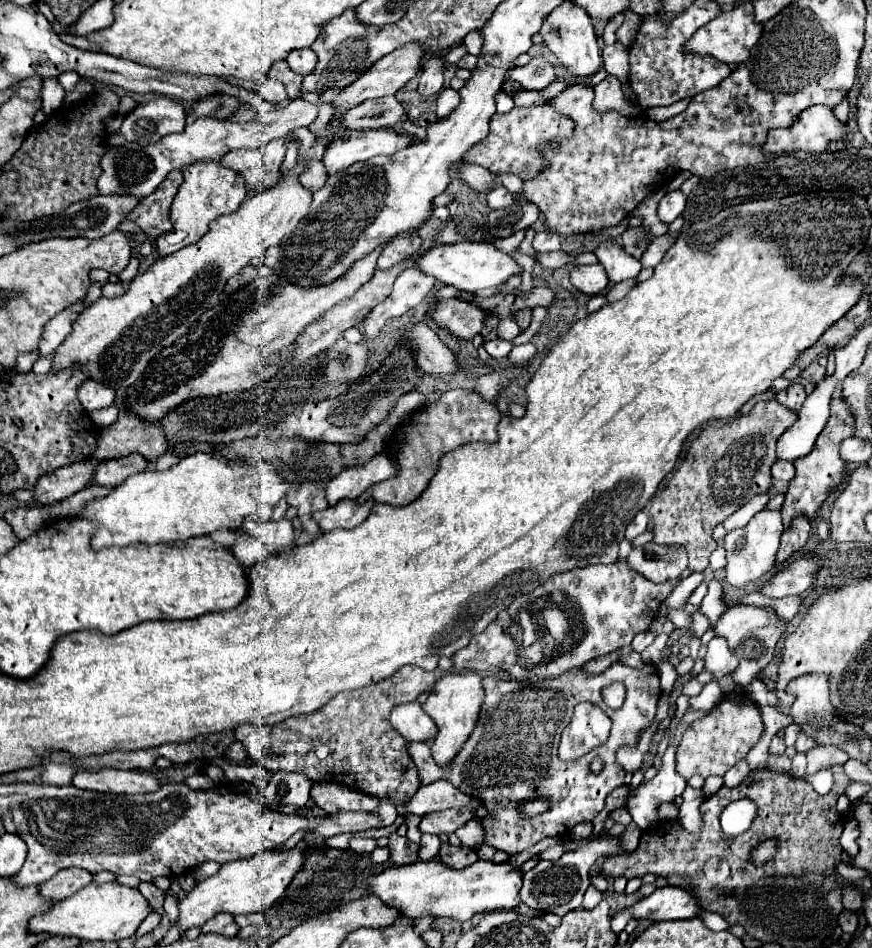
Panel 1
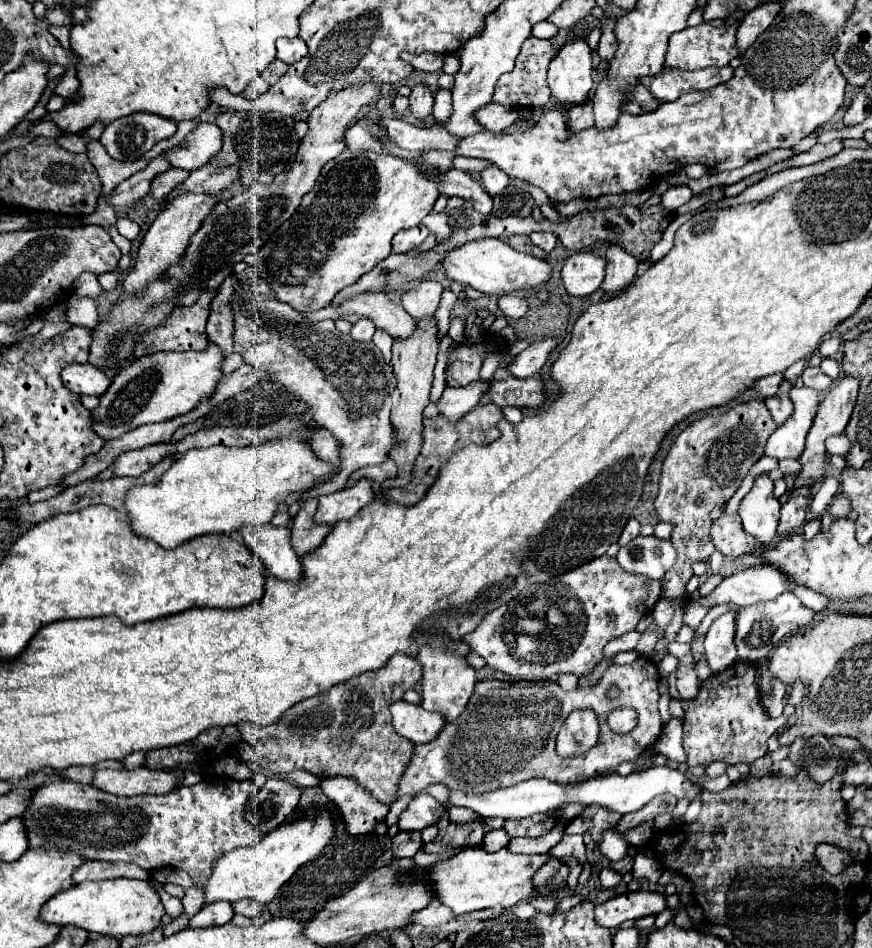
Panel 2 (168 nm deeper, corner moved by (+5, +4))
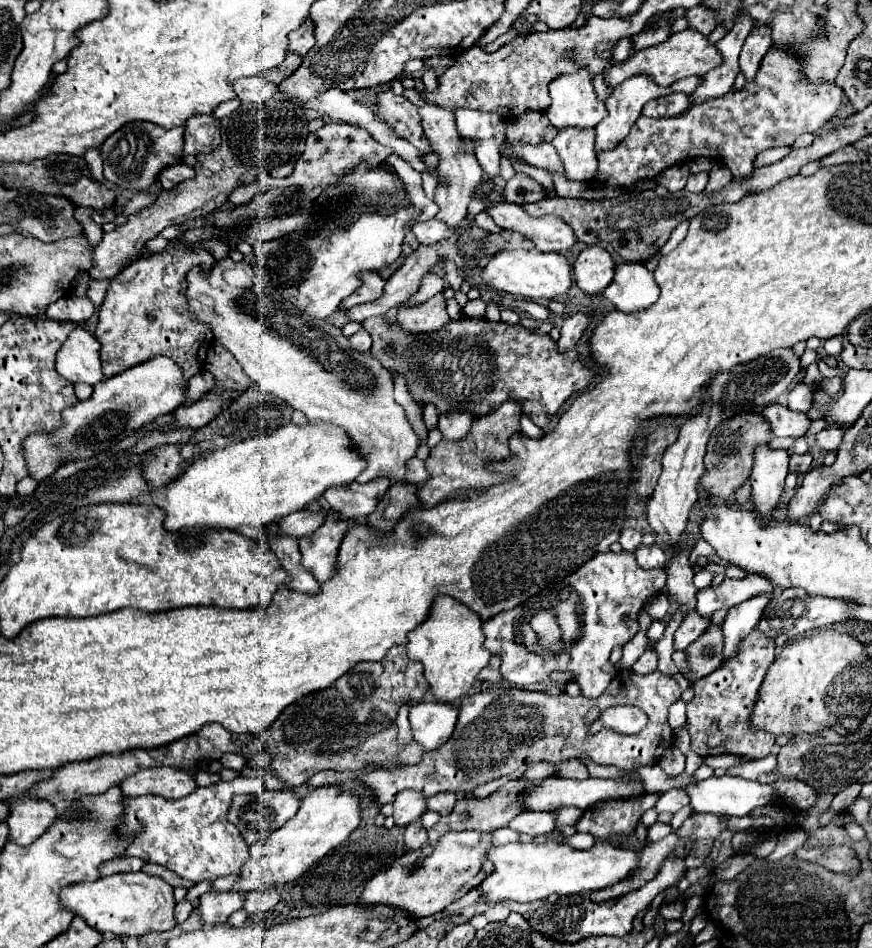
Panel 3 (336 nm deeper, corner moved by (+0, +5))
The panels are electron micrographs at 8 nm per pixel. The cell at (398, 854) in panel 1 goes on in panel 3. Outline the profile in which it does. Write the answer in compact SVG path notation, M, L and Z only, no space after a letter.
M414 822L414 824L406 826L404 842L406 842L406 848L408 848L408 850L418 850L418 848L422 848L422 846L428 842L428 834L426 834L424 826L422 826L420 822Z

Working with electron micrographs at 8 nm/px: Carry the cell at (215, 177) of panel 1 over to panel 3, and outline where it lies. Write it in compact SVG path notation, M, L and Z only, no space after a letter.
M182 234L170 240L166 250L140 258L112 278L104 304L100 306L96 338L102 344L102 372L106 378L116 376L136 364L142 364L154 356L168 356L180 362L186 370L186 380L204 370L206 352L214 342L214 334L208 324L194 318L186 298L186 274L200 266L210 270L216 258L202 246L190 246Z

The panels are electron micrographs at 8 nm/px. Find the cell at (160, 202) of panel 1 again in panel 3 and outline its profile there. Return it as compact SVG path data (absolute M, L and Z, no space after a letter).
M174 164L174 166L168 166L164 168L160 174L158 174L158 180L160 184L164 186L164 190L172 190L174 186L178 186L180 182L188 180L188 178L194 178L194 168L186 166L186 164Z

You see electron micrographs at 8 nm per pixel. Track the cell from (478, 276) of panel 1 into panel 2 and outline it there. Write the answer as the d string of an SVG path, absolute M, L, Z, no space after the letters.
M479 239L463 247L455 247L451 253L447 253L443 267L447 269L449 279L461 285L471 285L473 289L491 295L509 295L509 293L535 289L547 283L549 277L553 275L553 267L549 265L549 261L533 257L529 253L515 251L513 247L509 247L499 239Z

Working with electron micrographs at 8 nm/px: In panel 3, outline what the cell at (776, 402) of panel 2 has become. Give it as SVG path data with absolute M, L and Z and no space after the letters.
M770 404L764 408L762 412L766 416L766 420L772 426L772 434L774 436L804 436L804 432L808 430L810 418L802 412L794 412L786 406L780 404Z

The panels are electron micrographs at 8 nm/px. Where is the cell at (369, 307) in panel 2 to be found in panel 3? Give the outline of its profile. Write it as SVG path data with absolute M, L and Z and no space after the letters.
M364 274L362 276L362 286L354 294L350 294L350 298L346 298L340 304L338 310L340 312L348 312L352 306L378 300L384 294L384 284L386 284L386 280L382 276L378 276L378 274Z

